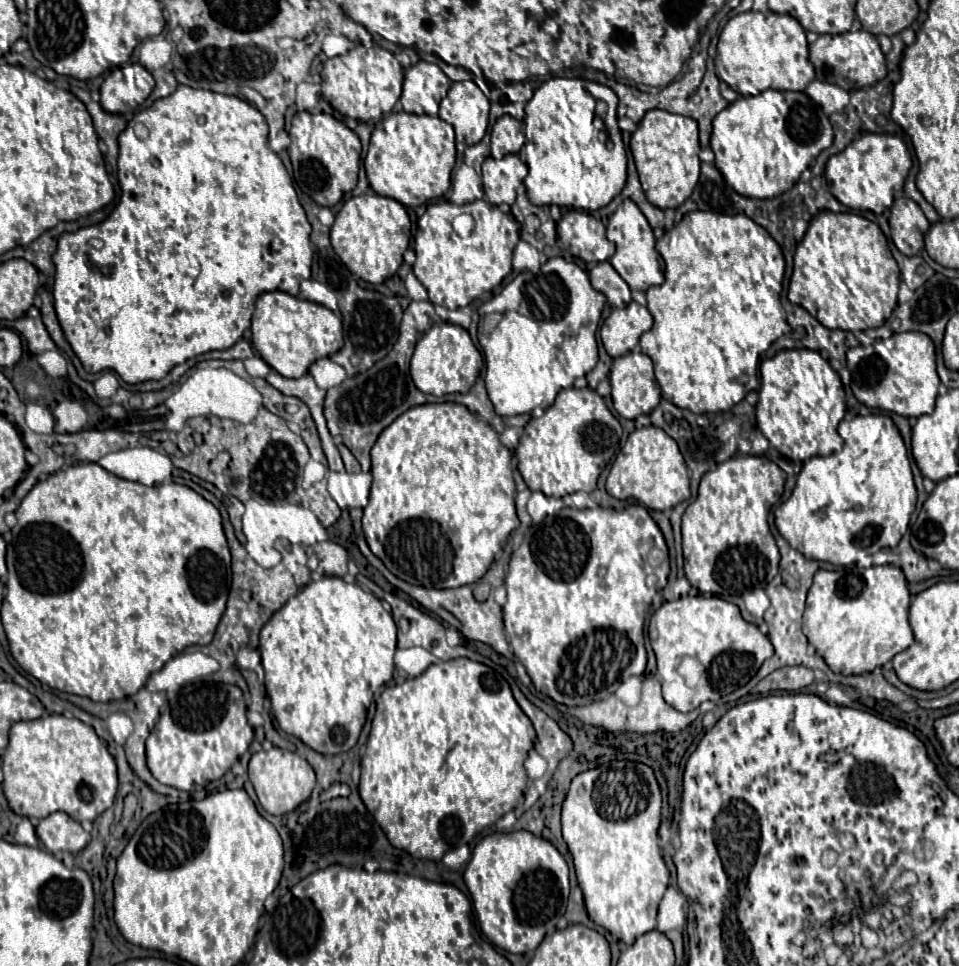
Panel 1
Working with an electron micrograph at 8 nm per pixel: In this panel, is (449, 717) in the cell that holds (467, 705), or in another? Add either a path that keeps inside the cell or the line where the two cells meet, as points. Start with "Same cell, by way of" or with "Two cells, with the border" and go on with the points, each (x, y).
Same cell, by way of (457, 709)

